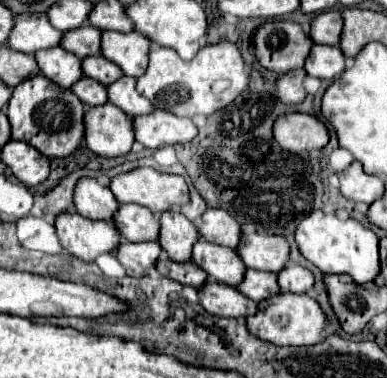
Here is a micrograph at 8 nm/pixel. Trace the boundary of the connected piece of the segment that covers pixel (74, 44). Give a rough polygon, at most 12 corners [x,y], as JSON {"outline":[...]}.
{"outline":[[71,29],[61,47],[79,59],[101,55],[99,29]]}

